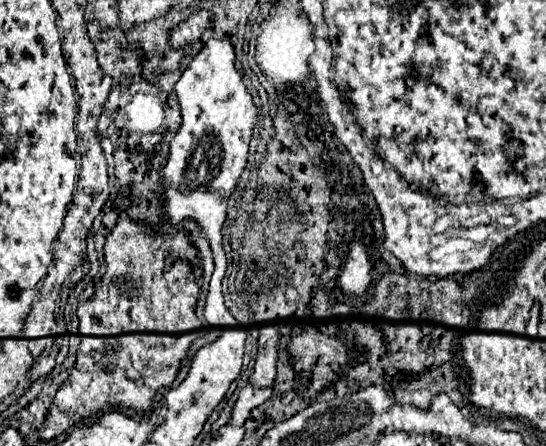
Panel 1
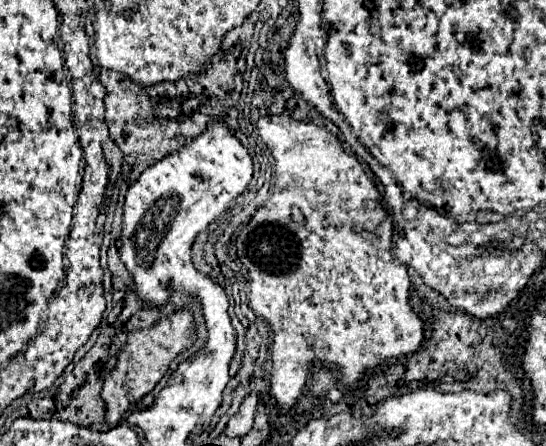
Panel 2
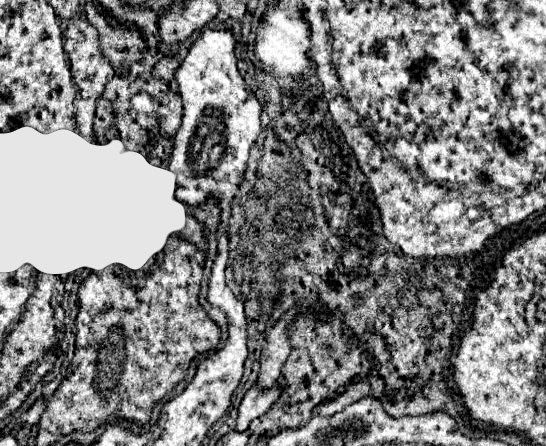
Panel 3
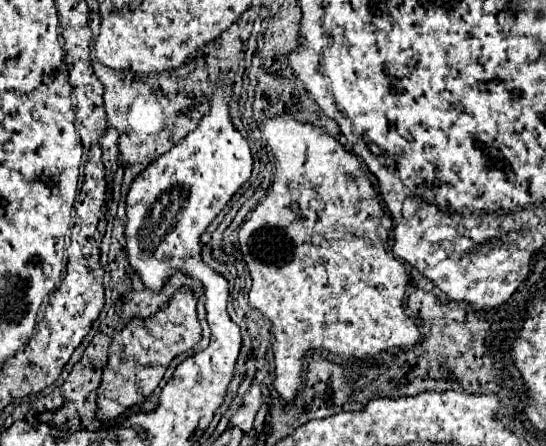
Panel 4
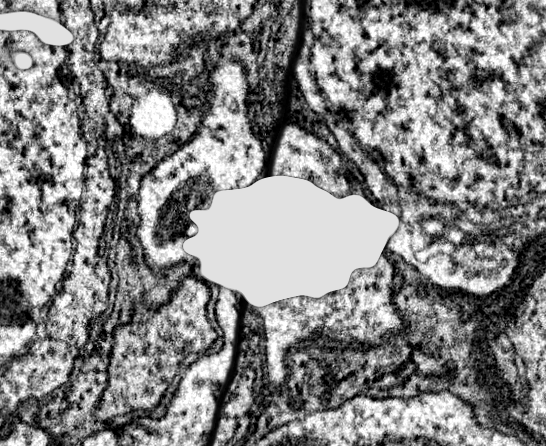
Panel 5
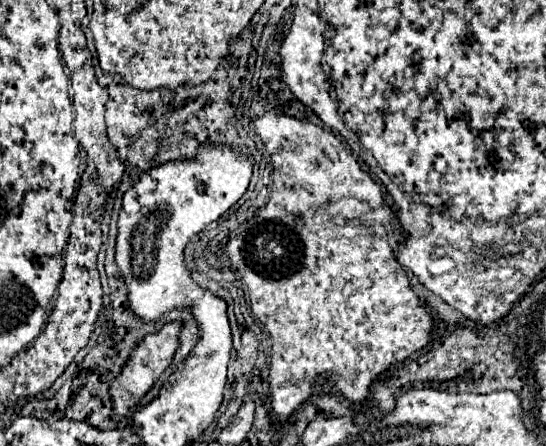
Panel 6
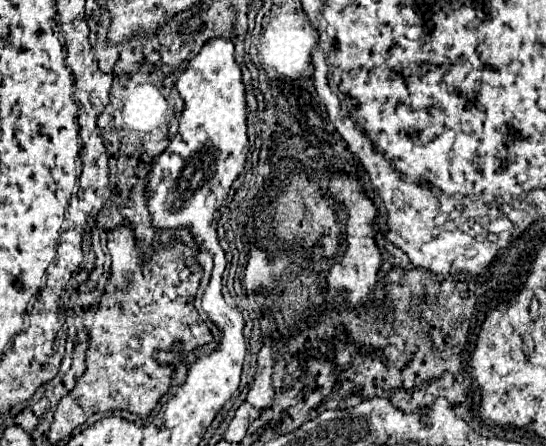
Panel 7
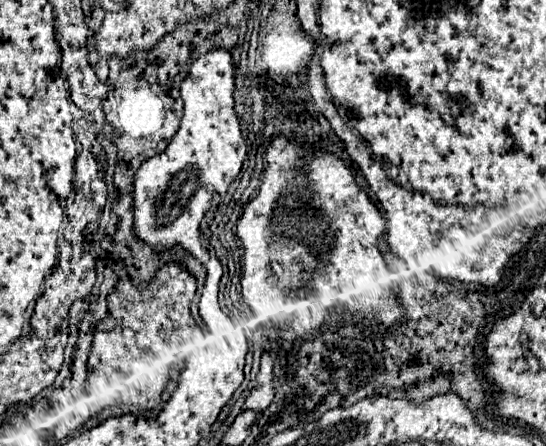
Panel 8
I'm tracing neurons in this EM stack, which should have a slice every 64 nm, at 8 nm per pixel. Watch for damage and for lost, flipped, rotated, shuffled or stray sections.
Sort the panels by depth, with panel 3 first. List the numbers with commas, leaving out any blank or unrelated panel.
3, 1, 7, 8, 5, 4, 2, 6

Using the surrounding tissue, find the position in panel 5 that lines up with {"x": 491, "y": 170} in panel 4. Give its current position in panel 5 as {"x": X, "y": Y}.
{"x": 483, "y": 168}

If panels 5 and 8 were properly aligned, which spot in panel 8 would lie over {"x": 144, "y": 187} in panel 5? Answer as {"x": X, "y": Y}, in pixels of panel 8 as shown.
{"x": 132, "y": 187}

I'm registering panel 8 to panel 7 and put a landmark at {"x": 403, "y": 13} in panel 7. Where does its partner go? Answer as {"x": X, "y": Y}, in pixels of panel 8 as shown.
{"x": 399, "y": 15}

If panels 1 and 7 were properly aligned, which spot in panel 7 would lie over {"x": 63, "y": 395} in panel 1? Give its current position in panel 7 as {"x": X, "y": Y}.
{"x": 63, "y": 400}

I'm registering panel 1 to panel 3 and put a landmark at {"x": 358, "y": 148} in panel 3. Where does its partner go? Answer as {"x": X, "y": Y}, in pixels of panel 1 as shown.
{"x": 358, "y": 154}

